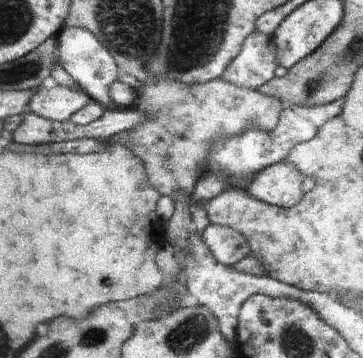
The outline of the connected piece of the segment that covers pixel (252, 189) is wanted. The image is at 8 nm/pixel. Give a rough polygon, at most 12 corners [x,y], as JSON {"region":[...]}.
{"region":[[279,161],[258,172],[246,188],[257,201],[292,208],[305,175]]}

